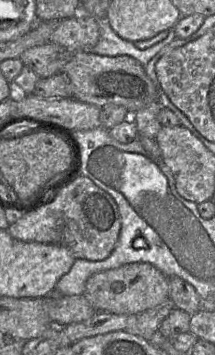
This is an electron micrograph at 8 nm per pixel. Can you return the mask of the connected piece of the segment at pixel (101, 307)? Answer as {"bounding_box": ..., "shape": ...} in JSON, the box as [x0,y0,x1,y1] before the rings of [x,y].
{"bounding_box":[83,263,169,315],"shape":[[[130,263],[91,275],[83,295],[96,312],[136,315],[169,300],[169,278],[150,263]]]}

